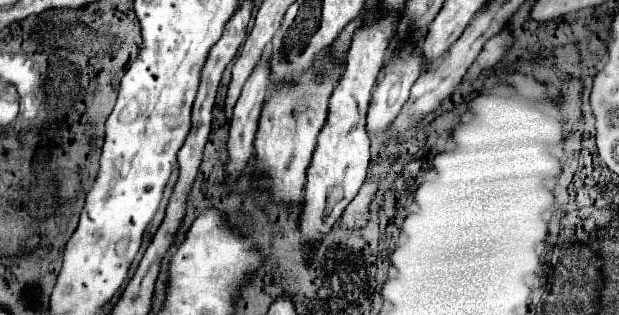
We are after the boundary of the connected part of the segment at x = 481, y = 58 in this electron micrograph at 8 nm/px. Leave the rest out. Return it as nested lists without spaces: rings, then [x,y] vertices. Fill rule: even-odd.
[[[500,31],[498,35],[494,35],[492,39],[488,39],[486,45],[484,45],[484,49],[482,49],[482,53],[476,57],[474,65],[472,65],[472,67],[468,69],[468,73],[464,75],[464,81],[470,81],[470,79],[478,77],[478,73],[480,73],[482,69],[492,67],[492,65],[506,53],[506,49],[510,47],[510,43],[512,43],[512,37],[510,37],[508,31]]]

